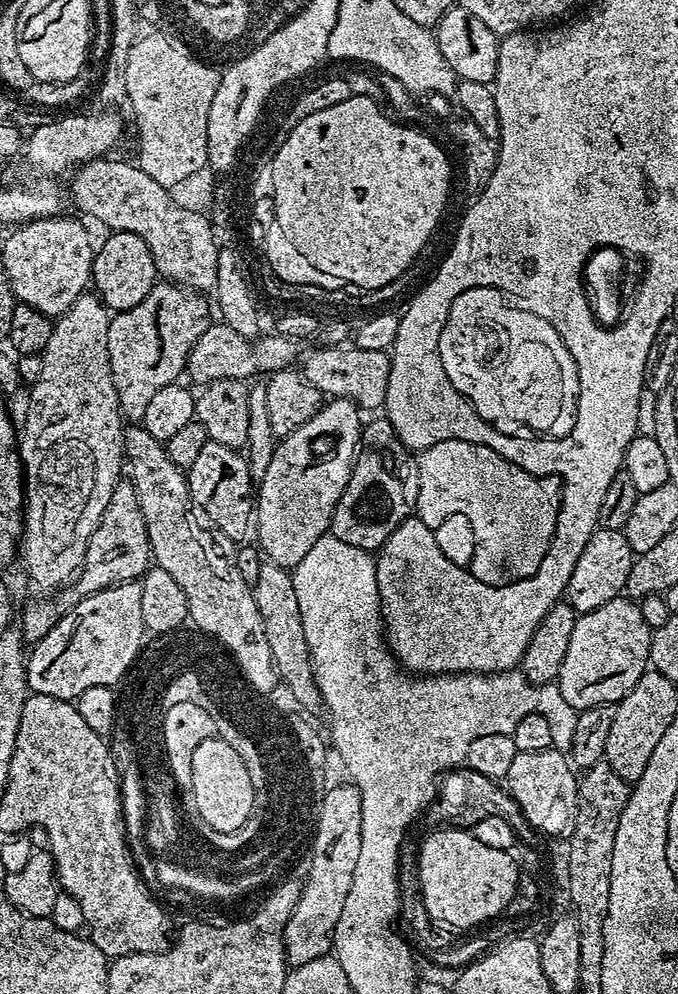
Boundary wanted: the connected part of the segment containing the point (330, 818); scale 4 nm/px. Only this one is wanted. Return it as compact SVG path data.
M334 783L327 789L322 798L321 813L318 814L316 835L310 847L312 861L308 864L308 881L300 888L300 897L292 911L290 922L286 922L284 931L284 959L295 966L314 961L333 951L332 939L338 926L338 918L342 915L342 906L346 902L346 894L350 894L350 882L354 882L354 869L358 862L358 853L362 851L362 798L356 785Z

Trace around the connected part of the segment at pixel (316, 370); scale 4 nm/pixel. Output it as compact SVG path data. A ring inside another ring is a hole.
M355 346L323 347L303 357L302 374L306 382L310 382L310 386L317 388L325 397L352 400L361 410L379 409L386 398L390 382L391 355L387 351L364 350Z

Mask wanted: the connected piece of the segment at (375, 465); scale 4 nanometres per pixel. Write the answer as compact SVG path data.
M387 418L372 420L369 424L367 421L363 425L352 477L332 515L331 535L342 538L342 542L350 542L350 546L358 546L363 552L375 553L380 549L386 538L390 538L400 523L414 512L417 477L408 456L409 449L405 448Z

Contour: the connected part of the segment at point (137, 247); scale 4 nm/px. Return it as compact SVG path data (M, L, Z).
M129 232L108 234L104 245L101 248L99 245L92 257L91 283L94 285L94 291L100 301L113 313L125 312L138 306L138 302L142 302L142 298L146 298L146 294L150 294L152 287L158 283L154 258L146 246L146 242L142 242L142 238L138 238L138 234Z

